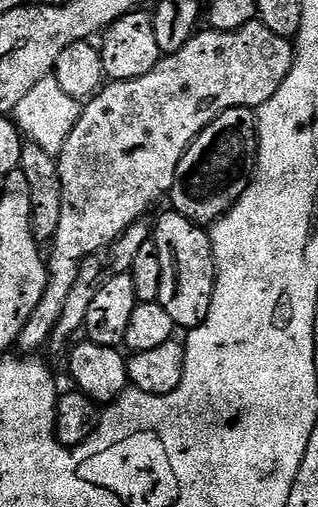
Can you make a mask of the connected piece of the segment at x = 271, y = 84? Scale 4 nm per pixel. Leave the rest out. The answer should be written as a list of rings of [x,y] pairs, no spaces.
[[[260,22],[226,32],[208,31],[198,31],[183,50],[162,55],[161,61],[147,74],[106,83],[82,107],[81,117],[75,122],[61,155],[57,157],[59,178],[63,182],[63,215],[59,217],[59,230],[51,241],[53,257],[50,255],[47,260],[47,290],[17,339],[16,347],[25,351],[22,353],[37,354],[40,348],[48,345],[63,314],[63,306],[67,306],[71,286],[75,286],[82,271],[81,260],[103,251],[108,244],[116,245],[122,234],[138,223],[144,217],[141,215],[160,196],[168,197],[172,193],[177,167],[183,154],[193,145],[194,138],[212,120],[219,118],[219,114],[232,108],[256,110],[275,94],[275,90],[279,90],[279,86],[283,86],[295,55],[294,45],[286,37],[267,30],[267,26]]]

